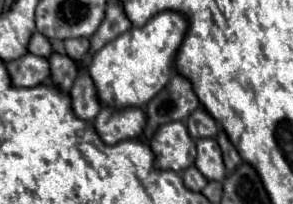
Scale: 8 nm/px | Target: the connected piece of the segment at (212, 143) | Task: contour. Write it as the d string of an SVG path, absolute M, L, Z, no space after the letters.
M199 139L197 141L195 165L209 181L223 181L225 179L225 165L223 165L221 149L215 139Z

